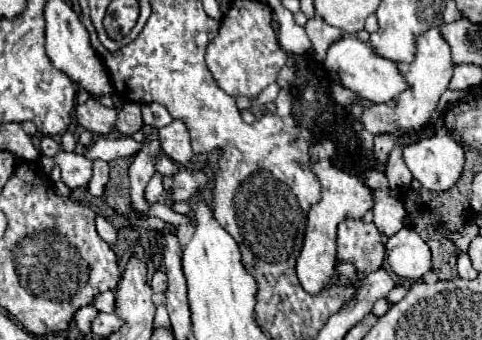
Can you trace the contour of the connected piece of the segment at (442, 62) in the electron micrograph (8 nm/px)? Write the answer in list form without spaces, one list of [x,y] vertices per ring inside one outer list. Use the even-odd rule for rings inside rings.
[[[430,27],[428,31],[424,31],[424,35],[420,35],[420,39],[416,39],[416,59],[412,63],[396,63],[396,67],[400,75],[404,75],[408,87],[400,93],[396,107],[374,105],[370,109],[364,109],[364,117],[362,117],[364,129],[370,131],[372,135],[380,135],[380,133],[400,135],[406,131],[418,131],[428,123],[434,107],[438,105],[440,95],[448,89],[454,71],[452,49],[448,47],[448,43],[444,43],[444,37],[440,35],[440,27]]]

